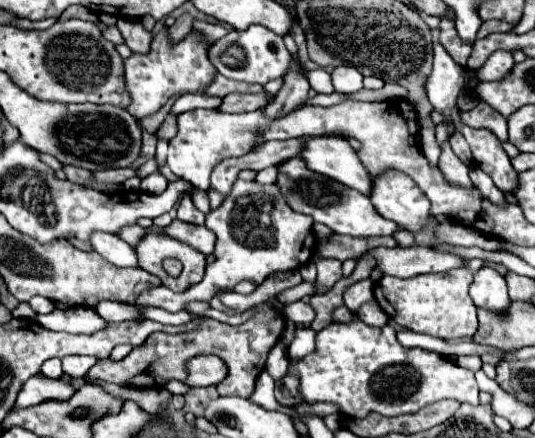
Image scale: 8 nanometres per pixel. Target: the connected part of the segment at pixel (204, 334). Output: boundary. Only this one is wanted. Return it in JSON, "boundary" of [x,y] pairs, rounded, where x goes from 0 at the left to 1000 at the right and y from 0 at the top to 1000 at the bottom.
{"boundary":[[[488,694],[484,712],[450,744],[428,744],[409,731],[383,731],[379,744],[364,758],[279,763],[279,776],[249,795],[245,808],[237,808],[230,822],[207,822],[207,817],[181,822],[181,831],[159,854],[159,863],[166,877],[207,872],[222,881],[241,877],[245,886],[301,886],[316,868],[346,868],[346,858],[353,858],[346,831],[357,822],[357,813],[402,808],[428,836],[428,856],[404,881],[407,900],[462,909],[473,895],[480,858],[492,849],[503,795],[521,776],[529,749],[533,749],[533,726],[521,712]]]}

